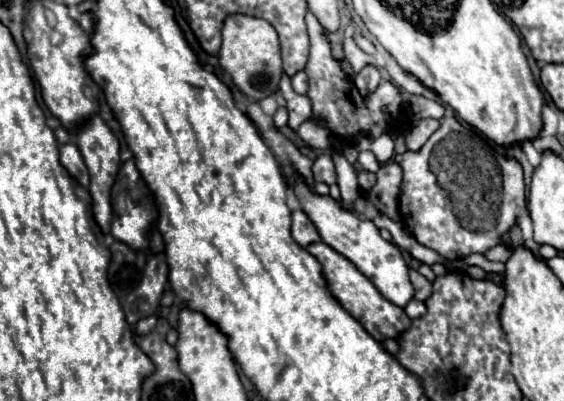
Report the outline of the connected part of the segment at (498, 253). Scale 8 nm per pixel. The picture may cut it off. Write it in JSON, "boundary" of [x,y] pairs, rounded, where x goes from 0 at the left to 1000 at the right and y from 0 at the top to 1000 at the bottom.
{"boundary":[[[879,611],[869,626],[862,626],[858,641],[869,651],[897,651],[904,641],[904,621],[897,621],[894,611]]]}

